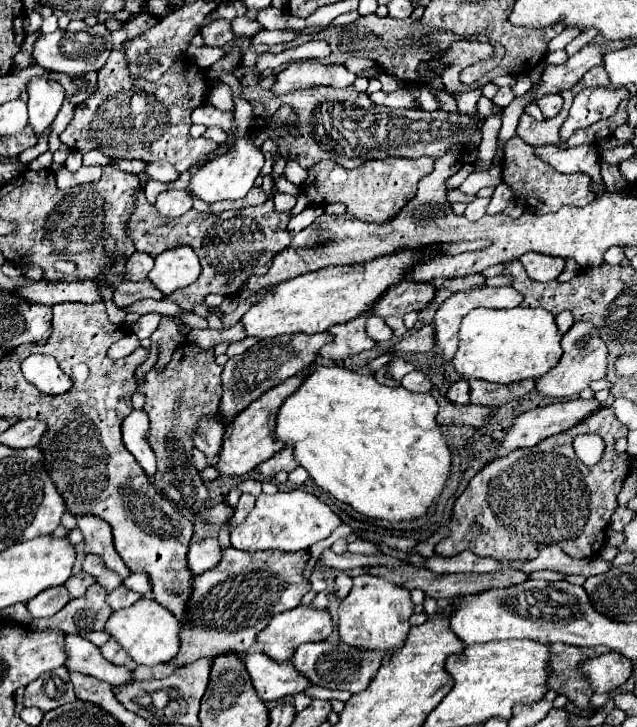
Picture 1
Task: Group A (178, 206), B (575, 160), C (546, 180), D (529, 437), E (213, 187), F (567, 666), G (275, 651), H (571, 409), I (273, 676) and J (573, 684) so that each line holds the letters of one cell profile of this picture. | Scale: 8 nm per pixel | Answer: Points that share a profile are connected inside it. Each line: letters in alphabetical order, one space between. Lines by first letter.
A
B
C
D H
E
F J
G
I

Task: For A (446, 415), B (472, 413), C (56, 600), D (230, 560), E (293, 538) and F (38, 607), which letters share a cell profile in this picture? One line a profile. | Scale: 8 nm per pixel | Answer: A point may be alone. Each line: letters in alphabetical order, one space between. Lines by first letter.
A B
C F
D
E

